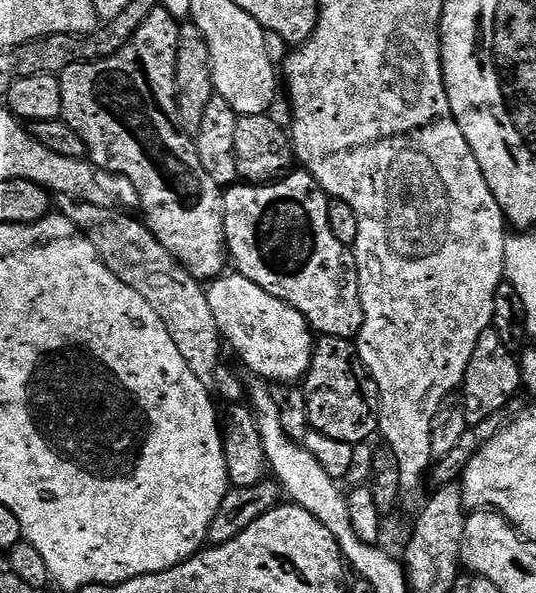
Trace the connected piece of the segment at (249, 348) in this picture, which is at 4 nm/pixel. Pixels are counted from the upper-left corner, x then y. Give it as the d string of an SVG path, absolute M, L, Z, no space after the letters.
M237 271L209 282L206 298L223 342L238 352L239 359L254 372L255 378L267 383L298 383L305 378L312 363L316 337L300 311L268 295L268 291L256 287L252 279L241 277Z

